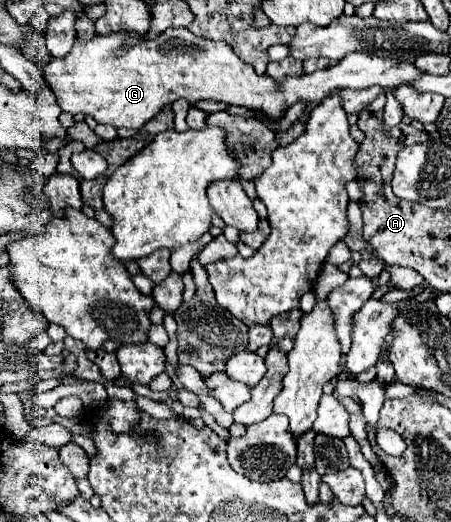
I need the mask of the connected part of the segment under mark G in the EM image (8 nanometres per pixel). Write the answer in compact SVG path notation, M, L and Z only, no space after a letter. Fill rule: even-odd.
M122 28L110 35L97 34L92 42L86 44L76 40L66 58L52 60L42 68L48 86L54 90L58 106L64 112L90 114L100 124L140 130L164 106L184 98L190 104L214 100L260 110L270 118L282 118L296 102L320 104L326 96L344 88L368 88L374 84L380 84L382 88L400 86L412 82L420 74L414 64L354 52L326 70L274 80L268 74L256 74L256 70L240 60L226 42L198 38L186 28L168 28L158 38L140 39L138 44L124 48L128 35L137 34ZM125 49L124 56L116 58L116 52Z

